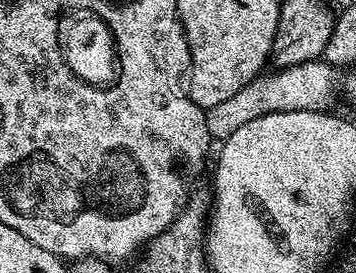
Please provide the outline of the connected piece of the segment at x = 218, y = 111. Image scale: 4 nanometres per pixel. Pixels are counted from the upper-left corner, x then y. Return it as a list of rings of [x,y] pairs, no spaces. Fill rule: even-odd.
[[[319,59],[308,63],[294,64],[290,68],[276,69],[258,74],[229,99],[206,110],[205,123],[211,140],[223,141],[245,123],[272,113],[287,113],[292,110],[323,112],[330,107],[334,97],[334,69],[327,61]]]

